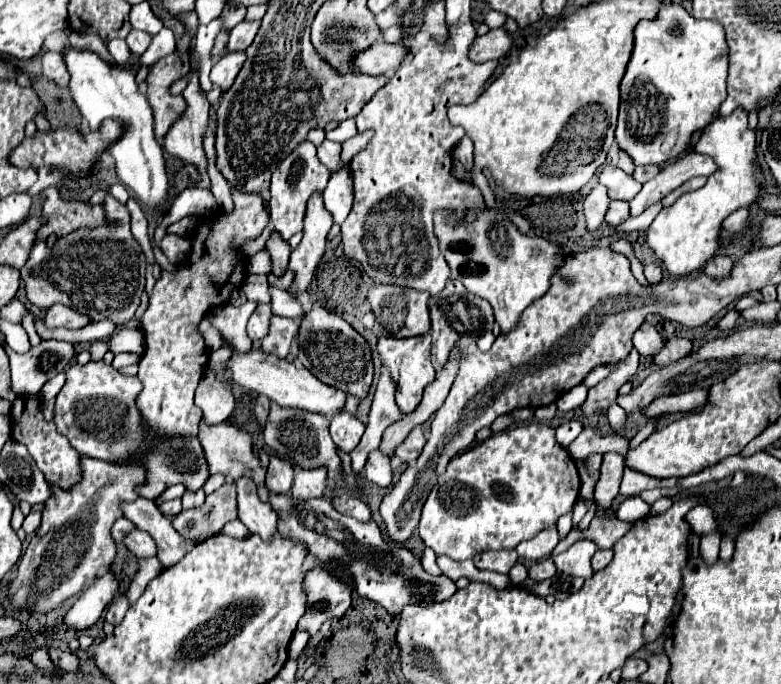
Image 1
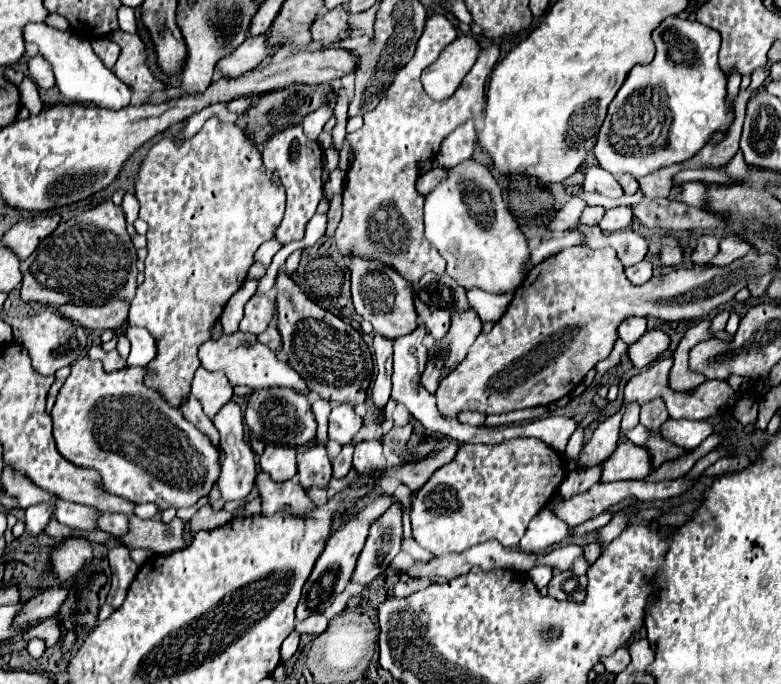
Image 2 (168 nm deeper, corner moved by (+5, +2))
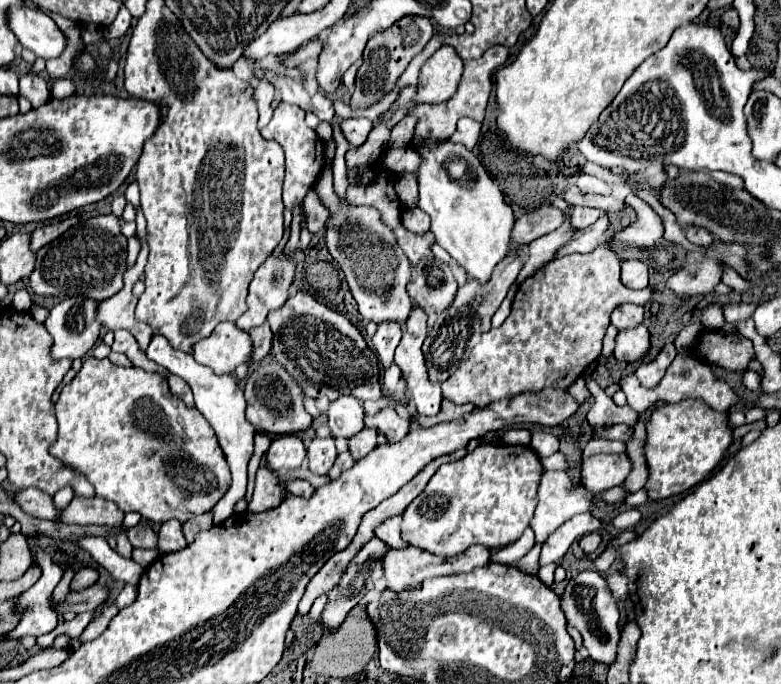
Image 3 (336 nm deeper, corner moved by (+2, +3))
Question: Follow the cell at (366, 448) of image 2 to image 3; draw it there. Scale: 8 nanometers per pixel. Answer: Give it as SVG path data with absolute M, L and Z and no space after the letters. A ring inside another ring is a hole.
M363 427L357 435L353 435L349 439L349 453L353 455L355 461L359 461L361 457L365 457L373 447L377 445L377 431Z

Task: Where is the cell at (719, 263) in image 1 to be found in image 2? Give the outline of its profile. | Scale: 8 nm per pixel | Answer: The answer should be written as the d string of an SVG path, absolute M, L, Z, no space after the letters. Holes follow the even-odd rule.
M702 236L698 240L698 246L692 252L692 262L694 264L708 264L718 254L718 250L720 250L718 244L720 244L718 238L714 238L714 236Z

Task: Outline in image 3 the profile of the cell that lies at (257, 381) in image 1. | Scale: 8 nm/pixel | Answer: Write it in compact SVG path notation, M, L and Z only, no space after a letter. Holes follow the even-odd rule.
M219 323L215 331L195 343L193 357L197 363L211 367L217 375L233 373L237 365L251 357L251 339L235 323Z

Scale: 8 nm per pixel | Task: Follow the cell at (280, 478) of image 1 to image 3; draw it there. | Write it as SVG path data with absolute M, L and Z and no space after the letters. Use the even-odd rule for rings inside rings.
M281 435L273 439L271 449L267 453L269 469L281 473L297 469L305 459L305 445L297 435Z

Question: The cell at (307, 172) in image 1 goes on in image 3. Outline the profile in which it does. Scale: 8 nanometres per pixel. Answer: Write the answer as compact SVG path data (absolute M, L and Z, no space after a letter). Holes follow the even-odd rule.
M279 103L279 107L275 109L273 119L269 121L267 127L261 129L261 135L267 141L277 141L283 151L285 151L285 185L283 185L283 201L287 209L293 209L295 205L301 205L307 191L313 187L321 167L323 167L323 155L325 155L325 143L315 135L313 129L307 127L305 123L305 111L295 107L295 105L287 105L287 103Z

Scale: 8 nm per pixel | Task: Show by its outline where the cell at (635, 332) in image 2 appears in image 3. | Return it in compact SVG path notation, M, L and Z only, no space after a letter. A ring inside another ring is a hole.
M623 303L623 305L615 307L615 311L611 313L611 323L617 329L637 327L639 323L643 323L643 307L633 305L633 303Z

